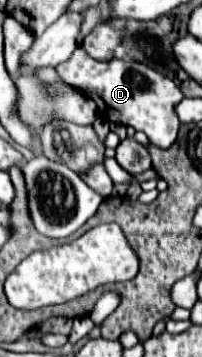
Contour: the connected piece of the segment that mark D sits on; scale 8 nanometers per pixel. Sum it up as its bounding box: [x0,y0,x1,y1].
[56,47,184,149]

